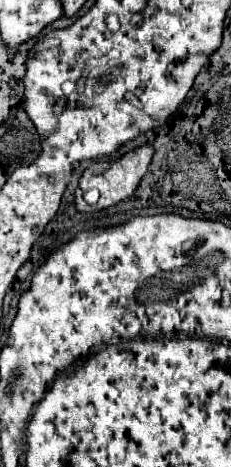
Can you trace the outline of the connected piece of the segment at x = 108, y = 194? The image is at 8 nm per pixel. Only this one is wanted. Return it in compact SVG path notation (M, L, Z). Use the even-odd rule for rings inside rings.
M143 144L143 146L139 146L139 148L135 148L135 150L127 152L127 154L123 154L123 156L117 158L115 162L95 162L95 164L91 164L91 166L83 172L83 176L81 176L81 180L79 180L79 186L77 186L77 192L75 192L75 206L77 206L77 210L79 210L79 212L93 212L93 206L89 206L89 204L83 200L83 192L89 190L89 188L99 188L99 192L101 192L101 198L99 198L95 210L113 206L113 204L117 204L117 202L129 198L129 196L135 192L137 184L141 182L143 174L147 172L147 166L149 166L149 162L151 162L151 156L153 156L153 146L151 146L151 144Z

